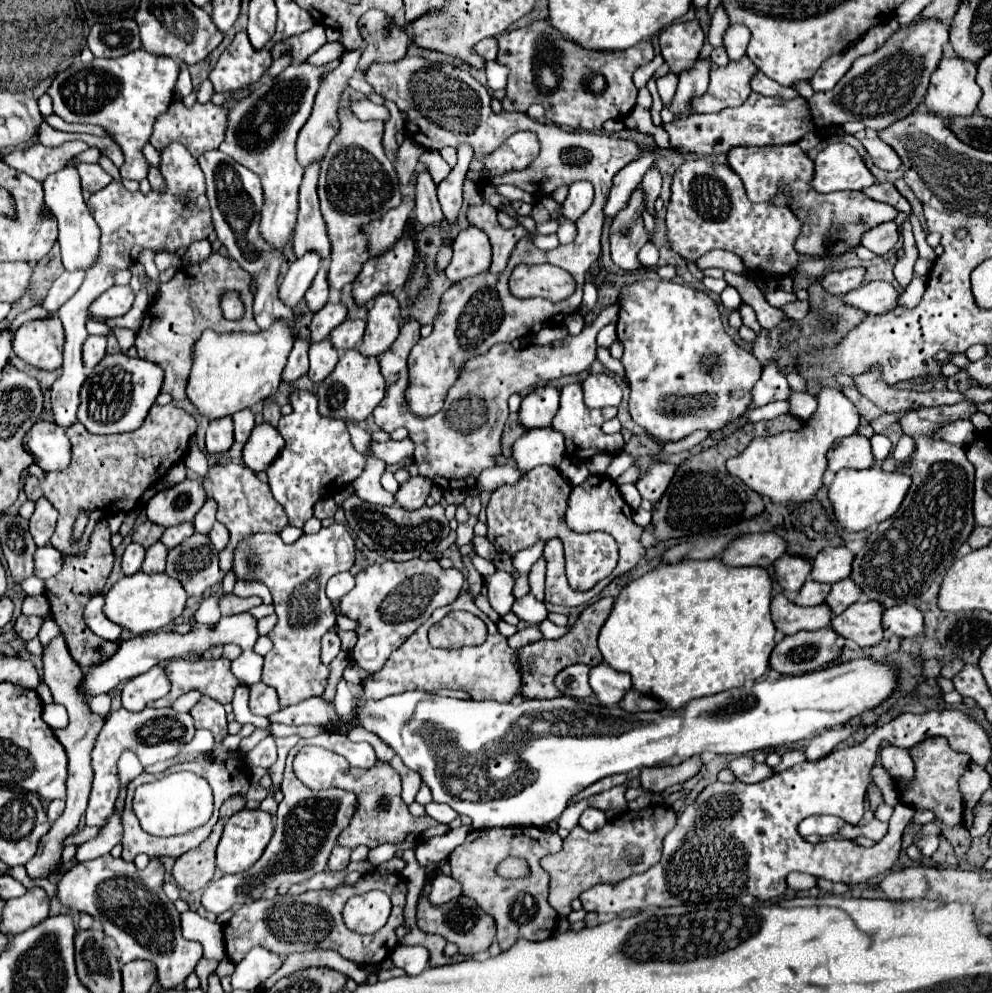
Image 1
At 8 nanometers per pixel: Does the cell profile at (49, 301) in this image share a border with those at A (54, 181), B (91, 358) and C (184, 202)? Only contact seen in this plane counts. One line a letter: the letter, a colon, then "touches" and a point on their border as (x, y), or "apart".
A: touches (75, 269)
B: apart
C: touches (74, 294)

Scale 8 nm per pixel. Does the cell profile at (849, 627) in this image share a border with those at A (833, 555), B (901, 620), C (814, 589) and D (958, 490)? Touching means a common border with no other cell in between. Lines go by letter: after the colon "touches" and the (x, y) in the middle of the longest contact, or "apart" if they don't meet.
A: apart
B: touches (881, 622)
C: apart
D: touches (876, 601)

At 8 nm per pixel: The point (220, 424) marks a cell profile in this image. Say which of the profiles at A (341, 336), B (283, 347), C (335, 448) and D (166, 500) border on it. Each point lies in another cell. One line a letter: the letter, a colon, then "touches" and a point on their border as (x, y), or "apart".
A: apart
B: touches (219, 417)
C: apart
D: apart

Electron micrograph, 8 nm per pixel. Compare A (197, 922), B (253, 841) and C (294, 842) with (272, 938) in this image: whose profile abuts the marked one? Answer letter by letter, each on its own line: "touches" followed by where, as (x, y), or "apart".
A: touches (224, 941)
B: apart
C: touches (249, 901)

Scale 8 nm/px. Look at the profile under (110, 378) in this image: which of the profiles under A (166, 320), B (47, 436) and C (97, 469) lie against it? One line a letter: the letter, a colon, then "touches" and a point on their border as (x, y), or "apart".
A: touches (156, 365)
B: apart
C: touches (117, 433)

